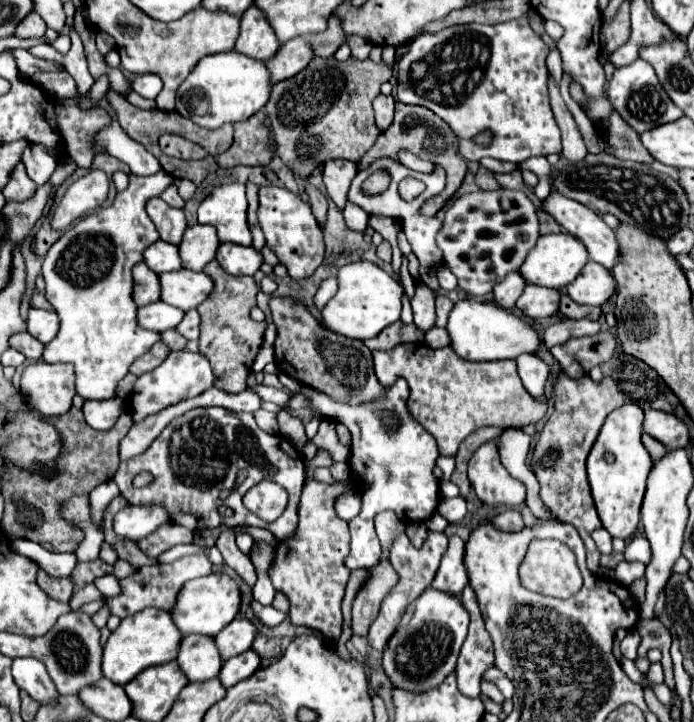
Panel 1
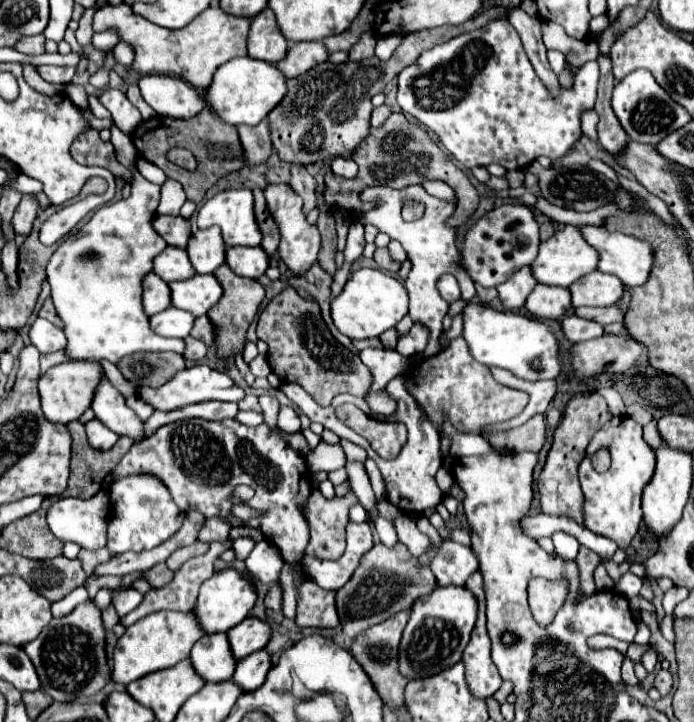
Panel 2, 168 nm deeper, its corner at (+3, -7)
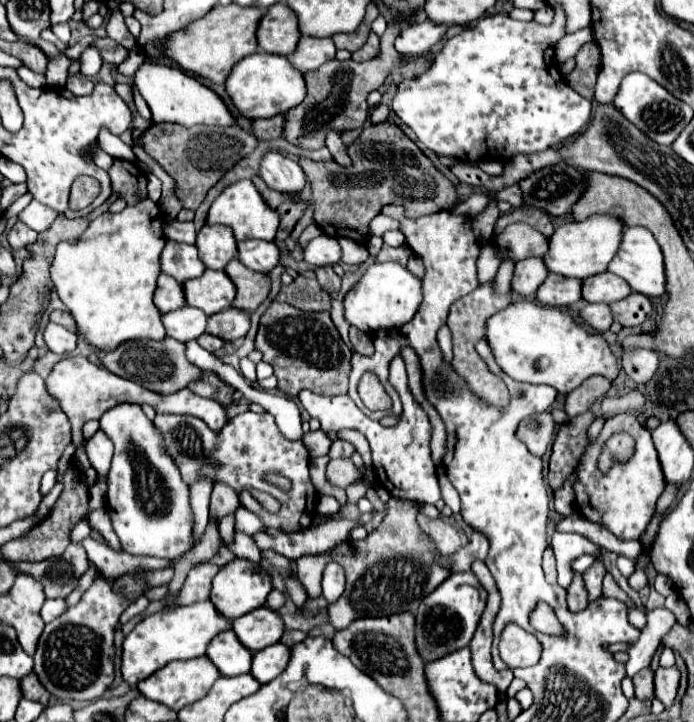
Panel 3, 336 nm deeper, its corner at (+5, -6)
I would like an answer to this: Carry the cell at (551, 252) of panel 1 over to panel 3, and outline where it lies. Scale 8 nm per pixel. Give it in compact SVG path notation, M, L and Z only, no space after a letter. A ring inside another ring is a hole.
M599 214L583 222L567 222L559 226L549 238L549 250L543 256L545 268L553 274L559 274L565 278L579 278L579 280L605 272L607 264L615 256L615 250L619 248L621 228L623 228L621 222L615 222L613 218L603 218ZM571 274L579 274L579 276L571 276Z

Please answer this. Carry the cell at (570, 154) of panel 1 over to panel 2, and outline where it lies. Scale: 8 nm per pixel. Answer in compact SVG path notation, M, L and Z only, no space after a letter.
M511 9L509 15L507 15L509 23L517 29L521 41L523 41L523 47L529 55L529 61L533 63L539 79L553 91L557 93L559 91L559 81L557 81L557 75L551 71L549 67L549 61L547 61L547 49L541 41L541 19L537 17L529 17L523 9Z

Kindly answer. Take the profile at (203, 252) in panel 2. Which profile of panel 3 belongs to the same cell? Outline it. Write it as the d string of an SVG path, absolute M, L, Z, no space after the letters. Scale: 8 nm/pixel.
M203 226L197 232L197 252L205 268L223 270L237 256L237 242L229 226Z

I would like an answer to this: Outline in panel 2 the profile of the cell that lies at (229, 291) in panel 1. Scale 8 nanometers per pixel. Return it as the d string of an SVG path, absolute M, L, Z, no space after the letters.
M221 265L217 271L215 271L215 277L219 279L219 283L223 285L223 297L221 301L217 303L217 307L213 307L207 315L209 319L213 321L215 325L215 331L217 331L217 353L219 357L229 357L229 355L235 355L237 351L243 349L243 343L245 343L245 333L247 333L247 327L251 325L253 317L257 315L259 311L259 305L265 297L265 289L259 281L255 279L247 279L247 277L239 277L235 275L229 265Z

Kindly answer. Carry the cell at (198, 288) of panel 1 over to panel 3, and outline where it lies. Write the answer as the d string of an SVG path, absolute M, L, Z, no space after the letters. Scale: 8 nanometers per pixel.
M205 270L203 276L183 282L183 292L189 306L211 316L231 306L235 298L235 284L223 270Z

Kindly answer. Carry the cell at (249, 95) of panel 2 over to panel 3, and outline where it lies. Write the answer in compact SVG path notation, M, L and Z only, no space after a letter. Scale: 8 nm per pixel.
M255 52L239 60L225 80L225 92L235 108L249 120L285 114L289 108L297 106L305 98L303 74L287 58L275 54L271 56L267 52Z

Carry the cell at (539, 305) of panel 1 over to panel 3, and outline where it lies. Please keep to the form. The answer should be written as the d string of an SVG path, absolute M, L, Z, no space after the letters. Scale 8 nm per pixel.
M549 274L545 282L539 286L535 298L543 306L565 308L569 304L575 304L581 298L581 280L559 278L557 274Z

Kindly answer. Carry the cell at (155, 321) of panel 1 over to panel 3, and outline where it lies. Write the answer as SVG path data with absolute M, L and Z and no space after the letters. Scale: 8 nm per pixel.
M183 306L179 310L163 314L161 320L167 330L167 336L171 336L179 342L189 342L205 332L207 316L201 310L195 310L191 306Z

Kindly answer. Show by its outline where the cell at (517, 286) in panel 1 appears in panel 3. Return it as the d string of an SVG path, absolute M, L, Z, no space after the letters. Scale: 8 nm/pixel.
M525 258L515 264L511 292L521 298L531 298L539 284L547 278L547 268L541 258Z

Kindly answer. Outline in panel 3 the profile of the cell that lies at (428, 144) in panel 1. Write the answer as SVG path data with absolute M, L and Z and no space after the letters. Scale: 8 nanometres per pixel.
M393 122L363 128L361 136L349 146L349 156L353 160L349 168L341 168L333 160L313 162L301 158L299 162L313 184L315 222L327 236L347 236L365 242L369 238L369 222L391 202L405 206L409 218L433 214L435 210L449 210L459 202L455 184Z

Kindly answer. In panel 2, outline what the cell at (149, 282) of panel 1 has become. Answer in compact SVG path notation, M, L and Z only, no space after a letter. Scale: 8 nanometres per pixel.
M149 273L143 279L143 309L151 317L155 313L165 311L171 305L169 285L155 273Z

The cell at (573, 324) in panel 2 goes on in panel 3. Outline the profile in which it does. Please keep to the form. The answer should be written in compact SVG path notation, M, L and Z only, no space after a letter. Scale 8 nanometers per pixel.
M587 304L583 310L581 310L581 320L593 328L597 334L603 334L605 330L609 330L609 326L613 324L613 318L611 318L611 312L609 312L609 306L605 304Z

